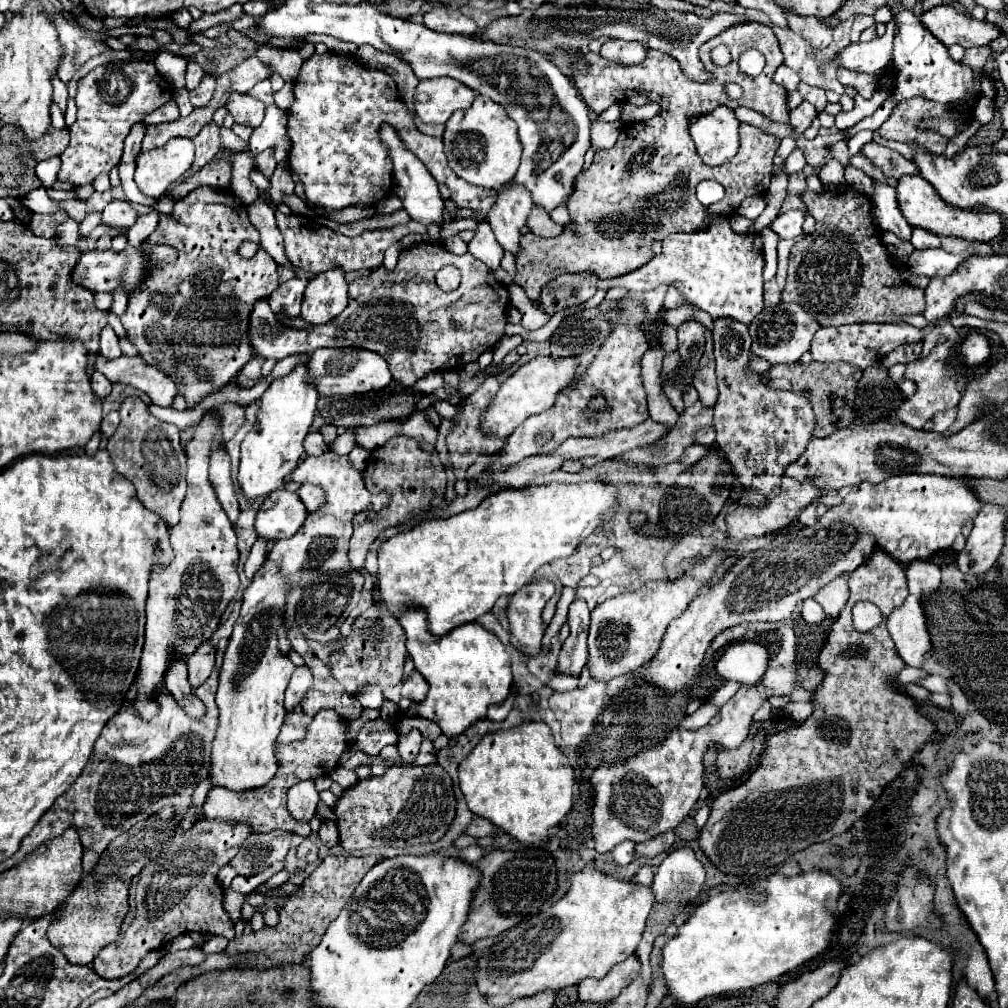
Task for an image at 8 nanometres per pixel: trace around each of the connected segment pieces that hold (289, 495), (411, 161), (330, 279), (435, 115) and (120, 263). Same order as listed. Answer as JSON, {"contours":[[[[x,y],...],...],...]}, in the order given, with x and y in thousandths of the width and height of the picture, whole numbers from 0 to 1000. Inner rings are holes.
{"contours":[[[[275,486],[269,488],[257,502],[253,512],[253,528],[263,536],[281,536],[299,524],[303,512],[305,506],[293,488]]],[[[378,123],[376,137],[382,143],[382,147],[386,149],[386,155],[390,161],[390,187],[400,202],[400,208],[404,208],[404,212],[410,218],[414,218],[422,224],[426,224],[428,220],[438,220],[438,212],[439,212],[441,204],[439,204],[439,196],[436,194],[434,181],[428,177],[426,169],[420,165],[418,159],[414,159],[414,155],[410,151],[406,151],[406,147],[402,145],[402,141],[398,141],[398,135],[394,133],[394,129],[390,125]]],[[[330,264],[307,278],[301,292],[299,315],[305,321],[322,321],[344,304],[344,278],[338,264]]],[[[428,77],[416,81],[412,107],[422,123],[441,123],[451,109],[463,107],[469,97],[471,91],[449,77]]],[[[152,242],[148,244],[148,248],[140,244],[126,244],[122,250],[114,250],[114,248],[82,248],[80,256],[72,268],[72,280],[82,284],[84,288],[92,290],[92,292],[114,292],[116,284],[122,280],[124,292],[130,294],[140,286],[140,276],[146,270],[146,262],[172,262],[176,258],[176,248],[172,248],[172,244],[168,242]],[[136,284],[136,288],[134,288]]]]}

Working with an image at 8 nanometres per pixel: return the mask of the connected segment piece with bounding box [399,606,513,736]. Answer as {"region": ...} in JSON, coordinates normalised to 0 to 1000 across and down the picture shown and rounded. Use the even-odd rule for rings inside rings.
{"region":[[[406,601],[396,611],[396,617],[402,625],[404,645],[412,657],[412,663],[426,677],[426,688],[414,710],[434,716],[439,728],[457,728],[469,716],[481,712],[485,698],[499,696],[505,690],[509,679],[505,649],[499,649],[497,635],[475,617],[457,619],[438,633],[426,627],[424,607],[416,601]]]}

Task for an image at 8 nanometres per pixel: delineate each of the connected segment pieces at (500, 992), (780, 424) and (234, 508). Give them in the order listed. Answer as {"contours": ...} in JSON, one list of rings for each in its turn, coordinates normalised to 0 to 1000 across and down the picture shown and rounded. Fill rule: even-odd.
{"contours":[[[[586,855],[586,857],[582,857],[578,863],[574,863],[572,867],[566,869],[566,881],[564,881],[564,885],[563,885],[553,897],[549,897],[549,899],[545,901],[545,905],[537,905],[537,907],[533,907],[533,909],[529,909],[529,911],[525,911],[525,913],[521,913],[521,915],[515,915],[513,919],[509,919],[507,923],[503,923],[501,927],[497,927],[497,931],[495,931],[491,937],[485,938],[485,944],[481,944],[481,946],[475,950],[475,964],[473,964],[473,970],[471,970],[471,974],[473,974],[473,978],[475,978],[475,984],[481,986],[481,988],[485,990],[485,994],[489,994],[489,996],[493,996],[493,998],[501,998],[501,996],[505,996],[505,994],[511,992],[511,990],[521,990],[523,986],[533,986],[533,984],[543,982],[543,980],[547,980],[547,982],[557,982],[557,980],[561,980],[561,978],[574,976],[574,974],[576,974],[578,970],[582,970],[582,968],[584,968],[584,970],[596,970],[596,968],[600,968],[600,966],[606,962],[606,958],[618,954],[620,950],[624,950],[624,948],[630,944],[630,940],[632,940],[632,937],[634,937],[634,933],[636,933],[636,927],[638,927],[638,923],[640,923],[640,913],[642,913],[642,909],[644,909],[644,905],[646,905],[646,899],[648,899],[648,883],[646,883],[644,879],[638,879],[638,877],[632,877],[632,875],[620,875],[620,873],[612,871],[610,867],[596,865],[596,863],[590,859],[590,855]]],[[[709,315],[707,325],[713,397],[709,401],[711,442],[721,450],[737,484],[753,486],[759,494],[771,492],[779,462],[793,454],[807,433],[809,413],[799,393],[775,387],[763,387],[761,377],[751,371],[739,371],[743,361],[745,333],[743,325],[727,315]]],[[[223,444],[211,446],[209,450],[209,460],[207,460],[207,476],[215,488],[215,494],[221,502],[221,506],[225,508],[229,520],[235,520],[239,504],[237,498],[233,494],[231,482],[229,482],[229,472],[227,472],[227,450],[223,448]]]]}

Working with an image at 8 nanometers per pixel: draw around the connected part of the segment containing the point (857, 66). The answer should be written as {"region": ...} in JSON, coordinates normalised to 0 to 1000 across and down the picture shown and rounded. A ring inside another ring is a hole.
{"region":[[[884,24],[874,38],[860,44],[856,42],[842,44],[840,48],[836,48],[828,56],[828,62],[840,69],[872,75],[886,62],[886,38],[888,38],[888,28]]]}

